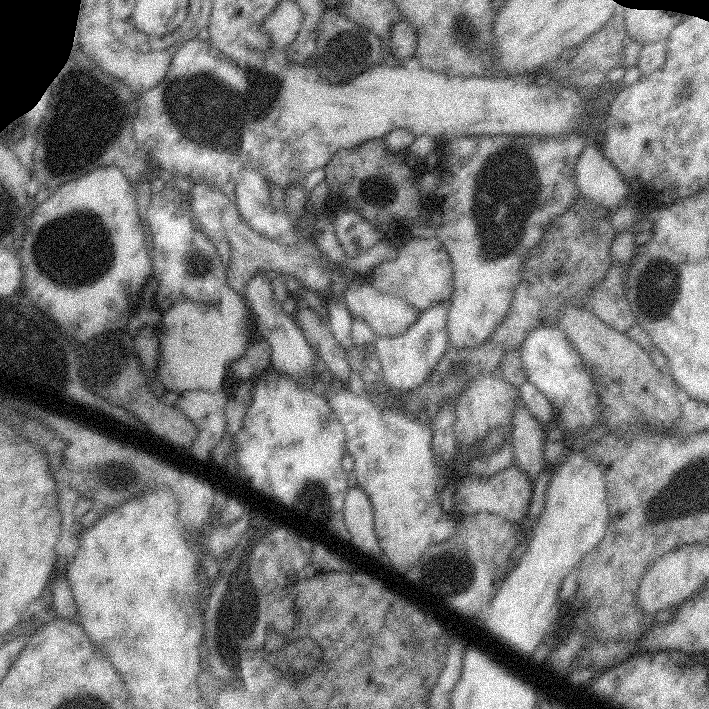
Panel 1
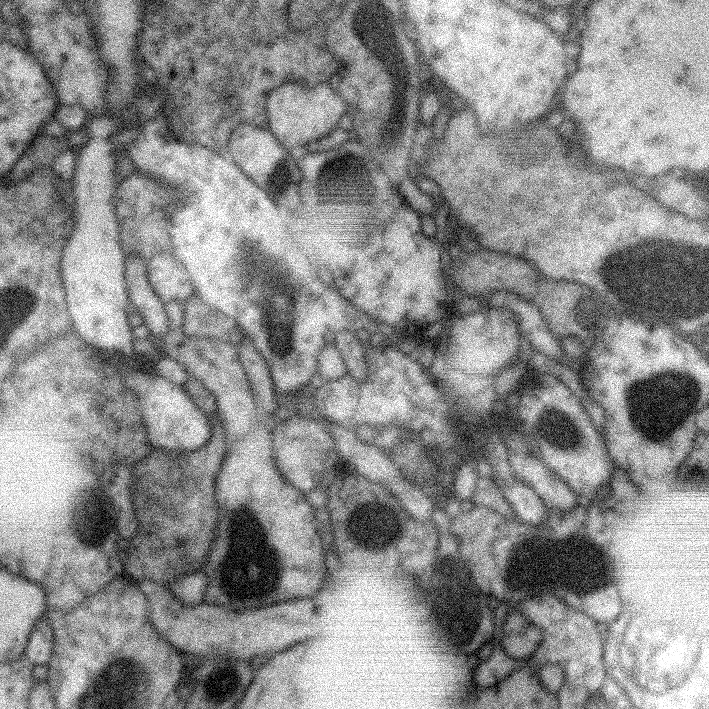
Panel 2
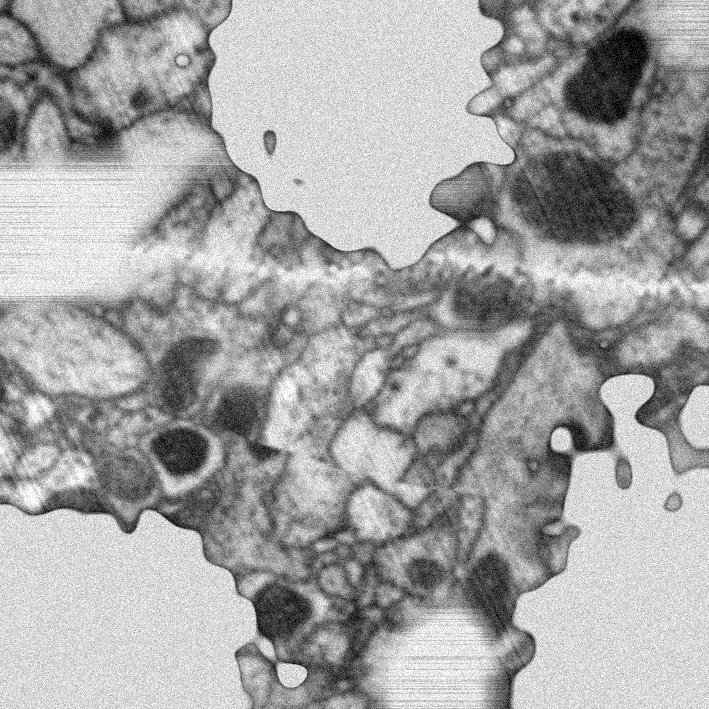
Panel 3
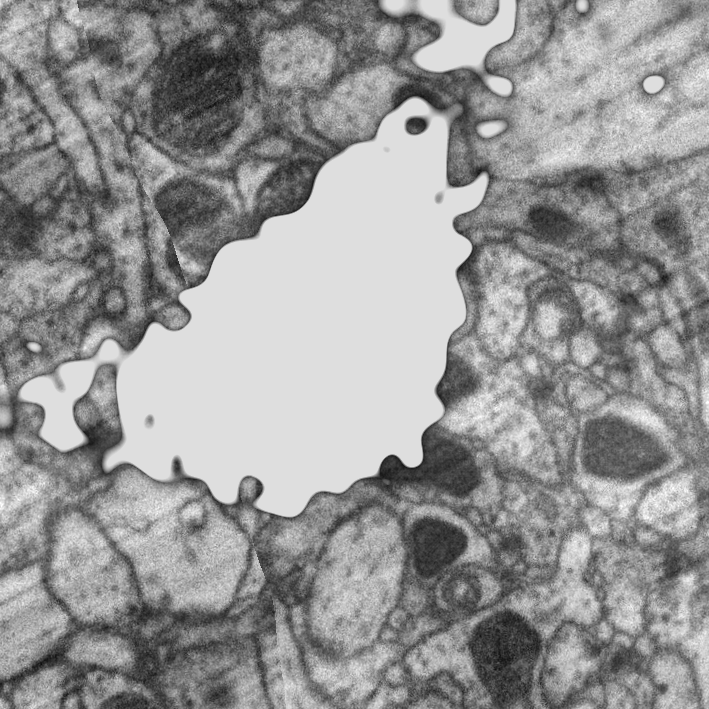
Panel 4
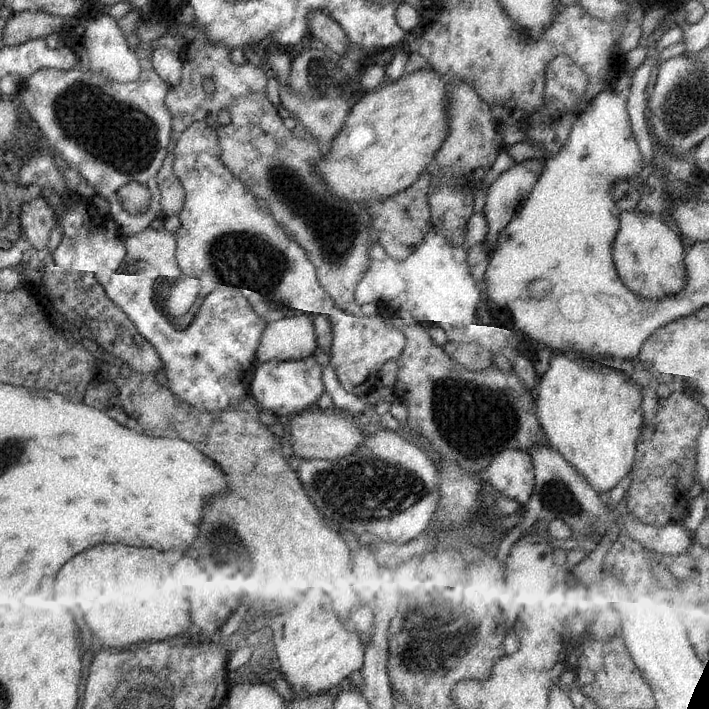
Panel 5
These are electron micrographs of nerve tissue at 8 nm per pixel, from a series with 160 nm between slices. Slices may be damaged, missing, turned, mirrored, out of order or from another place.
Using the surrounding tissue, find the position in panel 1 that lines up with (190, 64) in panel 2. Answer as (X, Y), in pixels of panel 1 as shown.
(437, 639)

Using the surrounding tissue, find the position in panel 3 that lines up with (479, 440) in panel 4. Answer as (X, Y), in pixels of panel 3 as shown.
(276, 494)

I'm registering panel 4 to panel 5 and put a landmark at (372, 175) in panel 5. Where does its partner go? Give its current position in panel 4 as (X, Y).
(374, 512)

